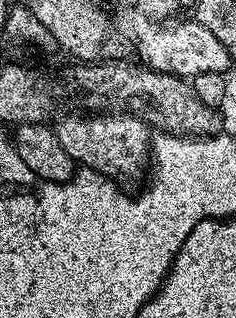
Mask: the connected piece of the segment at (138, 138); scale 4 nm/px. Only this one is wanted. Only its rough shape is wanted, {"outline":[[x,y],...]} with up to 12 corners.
{"outline":[[125,111],[56,126],[74,163],[144,174],[148,123]]}

